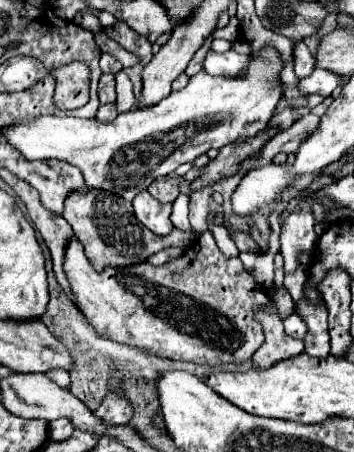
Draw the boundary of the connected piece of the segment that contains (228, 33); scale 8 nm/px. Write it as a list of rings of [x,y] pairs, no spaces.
[[[230,18],[230,24],[226,28],[212,32],[212,38],[224,38],[224,40],[234,42],[236,40],[236,30],[238,30],[238,20],[236,18]]]

